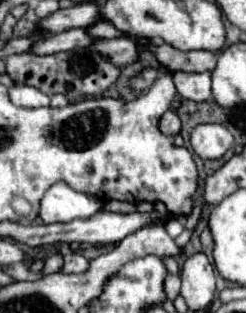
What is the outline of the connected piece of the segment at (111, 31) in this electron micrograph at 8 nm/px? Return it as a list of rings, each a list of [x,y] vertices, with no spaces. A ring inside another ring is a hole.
[[[96,21],[96,23],[92,23],[88,27],[88,33],[92,37],[96,37],[96,39],[100,39],[100,37],[112,39],[112,37],[122,37],[124,35],[122,31],[116,31],[116,27],[112,27],[112,23],[108,23],[108,21]]]

